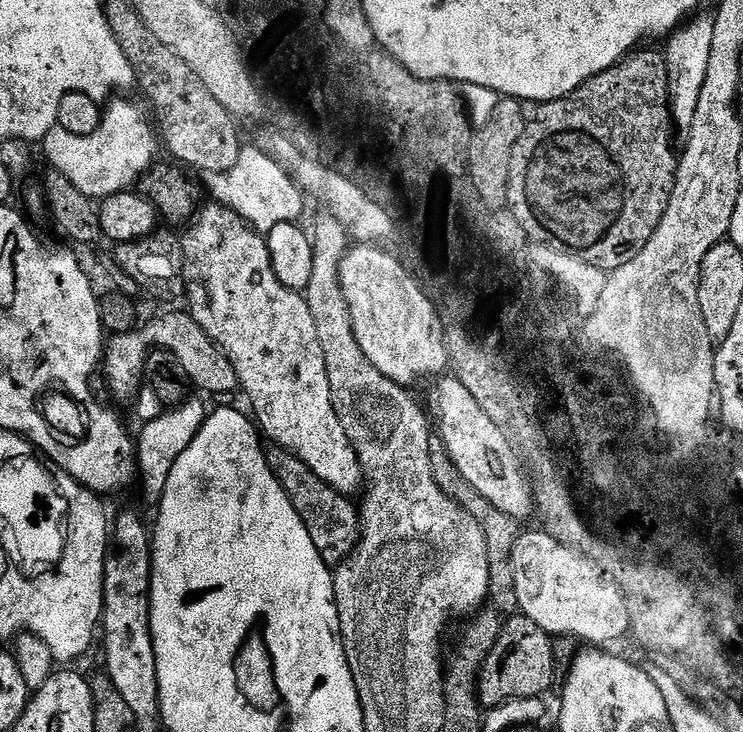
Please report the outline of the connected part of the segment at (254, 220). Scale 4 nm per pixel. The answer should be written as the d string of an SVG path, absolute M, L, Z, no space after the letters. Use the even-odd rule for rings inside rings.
M260 146L241 147L238 162L225 172L207 173L206 192L217 204L234 210L242 219L247 220L257 232L266 234L279 224L299 221L304 212L305 197L285 167L274 157L264 152Z

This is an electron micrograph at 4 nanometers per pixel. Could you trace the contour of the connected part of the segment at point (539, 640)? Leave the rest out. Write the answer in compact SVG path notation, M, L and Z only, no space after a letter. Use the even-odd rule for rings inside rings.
M517 614L506 620L500 637L480 671L481 705L491 710L512 700L543 697L544 691L551 686L552 679L558 675L552 642L553 637L544 632L542 626L530 622L530 618Z

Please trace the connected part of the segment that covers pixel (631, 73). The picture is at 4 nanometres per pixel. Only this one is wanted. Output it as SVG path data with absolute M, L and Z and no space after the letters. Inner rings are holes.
M633 51L620 63L607 68L602 74L590 78L582 86L578 86L561 100L550 100L539 105L540 113L531 121L536 126L536 140L532 140L532 168L528 168L528 196L532 196L532 204L536 204L536 212L540 212L540 220L564 240L564 244L572 244L571 255L596 268L611 270L630 262L644 248L645 242L652 237L652 230L657 219L664 215L664 205L670 202L670 194L676 185L678 152L672 149L672 110L670 107L670 89L668 86L668 61L656 52Z

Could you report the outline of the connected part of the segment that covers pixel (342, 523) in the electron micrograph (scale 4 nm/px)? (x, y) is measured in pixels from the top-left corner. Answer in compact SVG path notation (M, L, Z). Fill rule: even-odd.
M273 447L268 452L268 465L273 474L278 478L282 490L290 498L294 510L302 518L318 554L329 566L340 564L351 556L356 550L362 535L360 522L360 509L349 497L338 490L334 490L302 458L298 458L287 448Z

